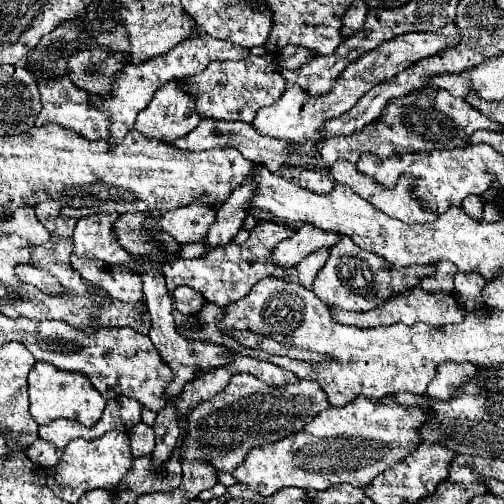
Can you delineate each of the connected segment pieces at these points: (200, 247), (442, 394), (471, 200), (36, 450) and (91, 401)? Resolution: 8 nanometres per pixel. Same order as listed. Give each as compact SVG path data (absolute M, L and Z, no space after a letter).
M203 241L199 243L189 243L189 245L183 245L179 251L177 251L177 259L195 259L199 255L205 253L205 245Z
M441 363L437 377L429 383L425 393L431 399L453 399L453 395L457 395L457 387L461 387L465 379L473 379L477 371L481 371L481 367L475 363Z
M471 195L463 201L463 211L471 217L471 219L483 219L483 205L481 205L481 197Z
M37 439L27 449L27 457L35 465L41 465L41 467L53 467L61 459L61 455L63 455L61 449L57 449L53 443L47 443L47 441L41 441L41 439Z
M35 363L29 373L29 401L31 415L39 425L47 425L59 417L75 419L87 427L91 427L105 409L105 397L85 379L85 375L77 371L57 371L57 367L49 367L49 363Z

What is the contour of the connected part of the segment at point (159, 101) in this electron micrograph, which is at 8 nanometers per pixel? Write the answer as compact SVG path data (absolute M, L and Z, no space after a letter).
M169 81L157 91L149 107L137 115L135 131L147 139L173 143L191 133L199 121L201 117L195 113L193 99L175 81Z

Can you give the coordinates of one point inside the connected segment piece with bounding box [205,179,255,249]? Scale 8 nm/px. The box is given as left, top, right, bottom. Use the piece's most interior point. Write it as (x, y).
(230, 215)

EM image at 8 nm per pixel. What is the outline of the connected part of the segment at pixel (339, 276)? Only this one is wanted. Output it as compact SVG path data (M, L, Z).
M343 235L329 249L329 259L313 283L313 293L329 307L337 307L345 311L369 311L373 309L373 305L383 303L391 295L405 291L407 287L419 285L419 281L431 273L433 267L403 267L403 269L389 267L385 259L357 247L349 237Z

